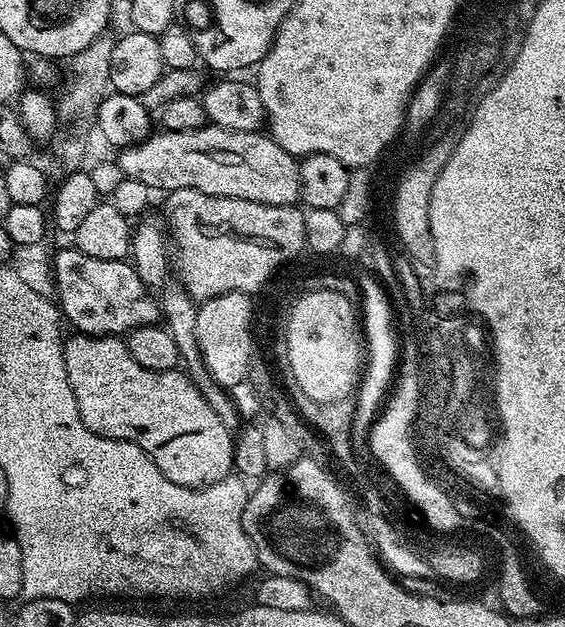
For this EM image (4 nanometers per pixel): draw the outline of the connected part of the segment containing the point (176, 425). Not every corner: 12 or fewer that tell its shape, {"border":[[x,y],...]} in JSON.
{"border":[[72,333],[82,421],[172,483],[234,471],[234,435],[183,370],[114,335]]}

